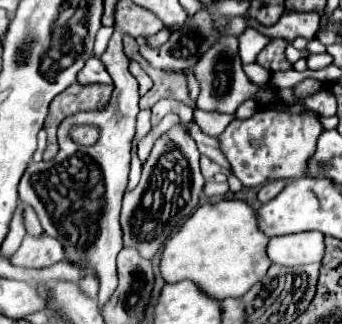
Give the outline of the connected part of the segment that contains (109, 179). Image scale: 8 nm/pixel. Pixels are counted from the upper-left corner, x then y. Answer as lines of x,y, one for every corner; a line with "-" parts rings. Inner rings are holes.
113,33
113,39
109,41
107,51
103,53
101,61
105,63
109,75
113,77
113,95
109,99
109,105
101,111
79,111
71,117
67,117
59,125
59,153
57,157
47,163
31,163
25,175
21,177
19,183
19,197
33,207
37,213
41,227
49,237
55,237
57,241
63,243
65,255
69,261
87,261
85,269
95,269
101,285
99,285
99,305
109,301
117,287
117,269
115,269
115,257
121,251
121,225
119,225
119,211
121,211
121,199
127,187
127,175
129,175
129,159
131,159
131,141
135,135
135,117
139,113
139,89
135,77
129,73
129,57
123,53
123,43
121,43
121,33
-
81,123
93,123
101,127
101,143
93,147
79,147
69,141
69,125
81,125

